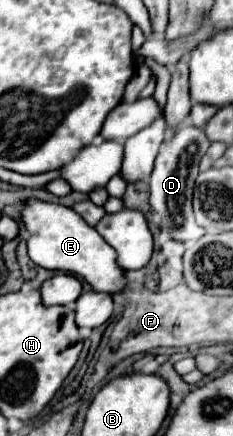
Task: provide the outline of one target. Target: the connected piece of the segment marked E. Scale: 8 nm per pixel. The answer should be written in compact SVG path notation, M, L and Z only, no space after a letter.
M29 200L23 206L23 224L29 232L29 258L45 266L47 270L69 272L87 284L91 284L93 292L117 294L127 286L127 278L123 268L117 264L117 254L99 238L99 232L91 228L75 210L65 208L61 204L49 204L41 200Z

